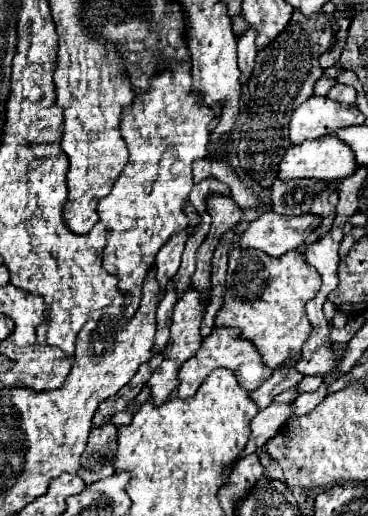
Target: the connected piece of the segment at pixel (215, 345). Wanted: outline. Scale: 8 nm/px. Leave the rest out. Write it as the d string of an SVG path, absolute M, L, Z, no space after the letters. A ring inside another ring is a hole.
M214 328L212 334L202 342L196 356L186 360L184 366L180 368L180 372L178 372L180 384L176 390L178 396L188 398L188 396L196 394L196 390L200 388L200 382L204 382L204 378L208 378L208 374L212 374L212 370L216 370L216 368L232 370L238 378L238 384L248 392L256 390L268 376L272 376L272 370L268 370L268 366L264 366L256 346L252 346L248 340L240 340L240 330L236 330L236 328ZM246 364L252 364L254 370L246 370Z

